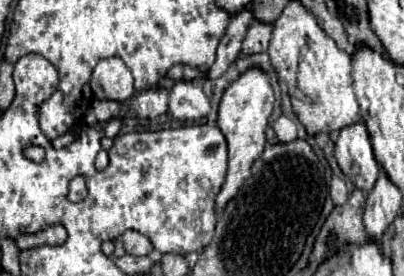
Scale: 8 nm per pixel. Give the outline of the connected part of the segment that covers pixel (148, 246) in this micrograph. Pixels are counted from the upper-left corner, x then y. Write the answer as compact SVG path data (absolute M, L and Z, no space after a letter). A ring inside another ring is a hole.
M124 231L122 243L124 243L126 253L130 253L130 255L148 255L154 249L150 239L138 231Z

